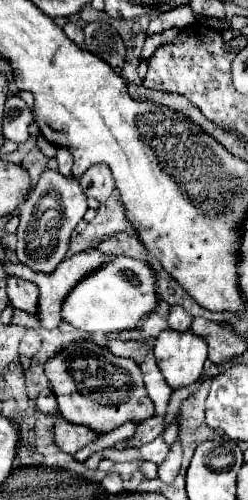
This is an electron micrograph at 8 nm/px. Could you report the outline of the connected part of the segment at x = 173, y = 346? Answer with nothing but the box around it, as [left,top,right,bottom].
[155,331,207,389]

